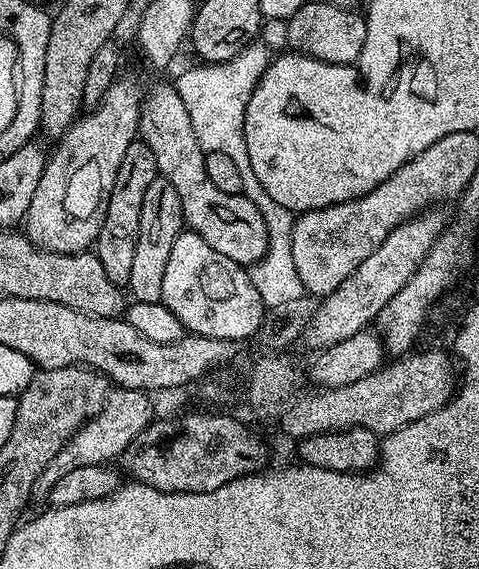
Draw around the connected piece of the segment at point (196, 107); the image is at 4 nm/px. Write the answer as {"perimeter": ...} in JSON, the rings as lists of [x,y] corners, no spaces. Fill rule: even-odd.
{"perimeter":[[[244,47],[231,61],[197,64],[175,80],[180,99],[186,105],[191,126],[206,153],[225,153],[231,158],[231,110],[241,110],[241,121],[246,122],[249,91],[249,49]]]}

